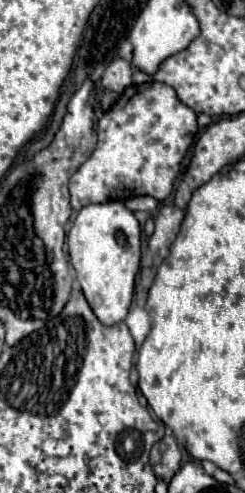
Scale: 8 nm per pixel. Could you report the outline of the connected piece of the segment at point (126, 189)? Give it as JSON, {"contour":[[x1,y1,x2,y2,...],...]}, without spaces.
{"contour":[[141,83,127,87,119,99,103,113,99,119,99,141,93,155,75,171,69,181,71,207,79,211,89,203,107,203,107,201,125,201,139,195,151,195,157,201,163,201,171,191,175,177,179,175,181,161,197,135,197,115,187,107,177,95,175,89,165,83]]}

